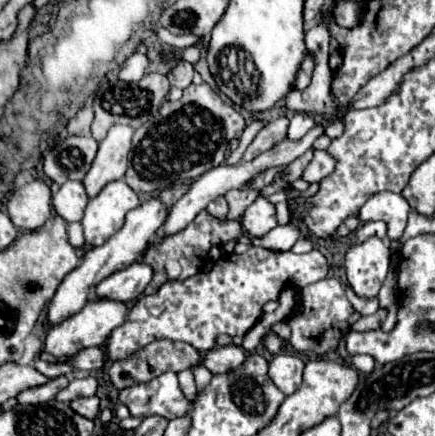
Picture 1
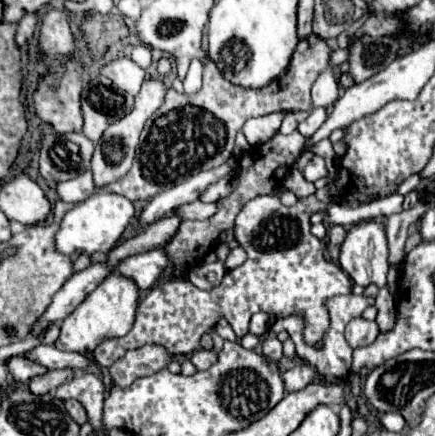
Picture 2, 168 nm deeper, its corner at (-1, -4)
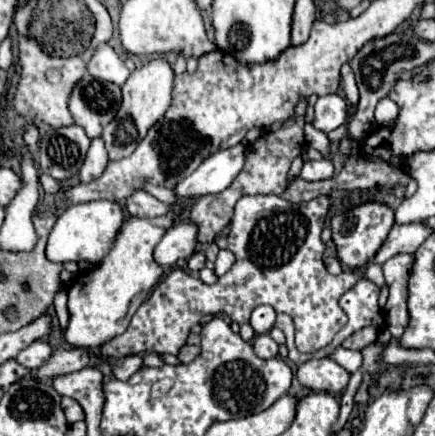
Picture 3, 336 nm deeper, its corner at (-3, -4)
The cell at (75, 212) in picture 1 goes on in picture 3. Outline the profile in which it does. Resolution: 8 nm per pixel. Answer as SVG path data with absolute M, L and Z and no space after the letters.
M95 138L91 142L91 148L87 152L87 158L85 158L85 164L79 172L79 182L81 184L87 184L95 178L99 178L103 174L103 170L107 168L109 160L107 160L107 150L103 146L103 140L101 138Z

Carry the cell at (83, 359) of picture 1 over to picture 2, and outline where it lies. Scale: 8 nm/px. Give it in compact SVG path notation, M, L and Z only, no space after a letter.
M37 344L35 348L25 352L25 358L33 360L35 364L51 368L87 368L87 358L79 352L63 352L55 348L55 344Z

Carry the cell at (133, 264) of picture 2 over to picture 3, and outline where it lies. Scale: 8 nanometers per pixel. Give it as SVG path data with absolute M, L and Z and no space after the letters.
M177 224L165 232L161 242L155 246L153 258L159 266L171 268L177 260L189 258L197 246L197 228L193 224Z

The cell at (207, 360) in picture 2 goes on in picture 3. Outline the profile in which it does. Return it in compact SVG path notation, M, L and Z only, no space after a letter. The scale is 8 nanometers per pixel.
M183 346L177 358L179 358L183 364L189 364L189 362L193 362L199 354L201 354L201 348L199 348L199 346Z

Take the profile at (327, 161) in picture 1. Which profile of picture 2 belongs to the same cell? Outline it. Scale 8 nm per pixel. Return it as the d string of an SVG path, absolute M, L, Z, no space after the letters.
M313 156L311 162L303 168L303 176L305 180L309 182L315 182L319 178L325 178L327 176L327 168L325 168L325 160L321 156Z

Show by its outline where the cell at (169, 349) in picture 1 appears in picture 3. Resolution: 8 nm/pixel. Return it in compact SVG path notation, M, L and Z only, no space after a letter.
M139 354L135 356L125 356L125 358L119 358L115 364L113 364L113 374L117 380L129 380L135 372L139 372L143 368L143 358Z

